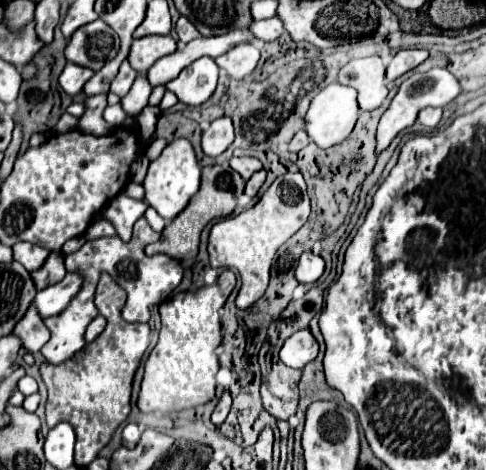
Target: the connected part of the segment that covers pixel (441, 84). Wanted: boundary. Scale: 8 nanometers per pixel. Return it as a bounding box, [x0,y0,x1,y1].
[376,68,462,154]

